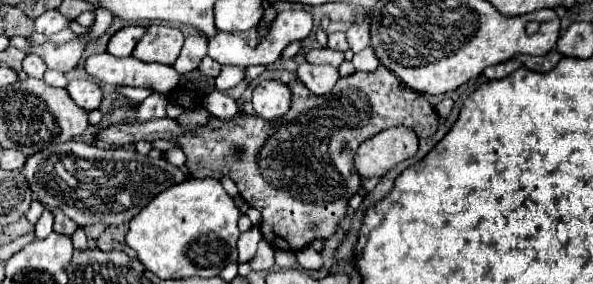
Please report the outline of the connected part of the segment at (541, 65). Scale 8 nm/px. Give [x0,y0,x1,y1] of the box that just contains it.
[520,50,562,72]

